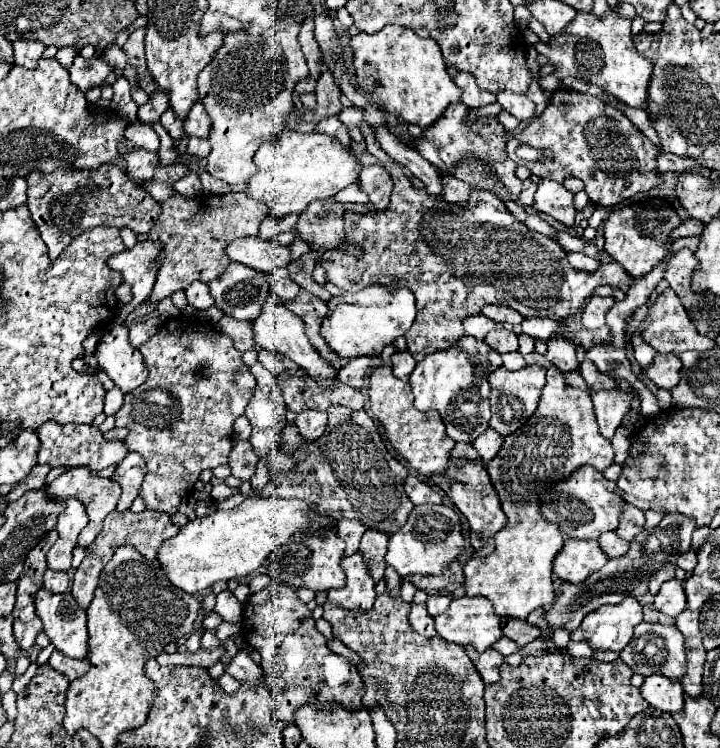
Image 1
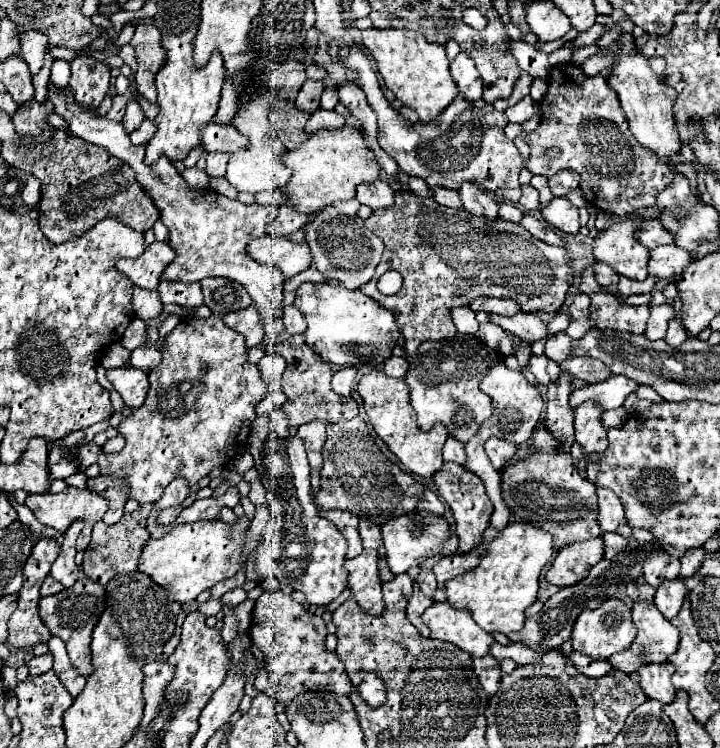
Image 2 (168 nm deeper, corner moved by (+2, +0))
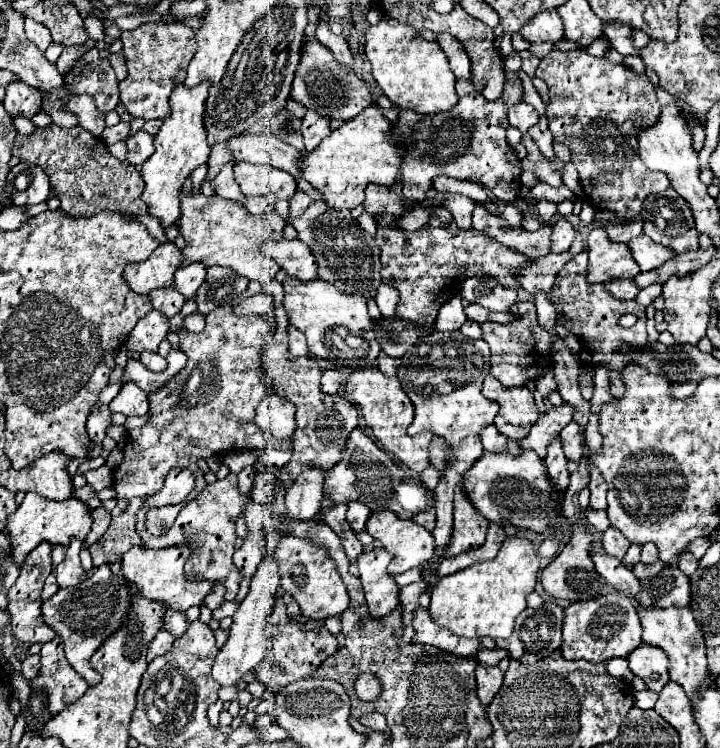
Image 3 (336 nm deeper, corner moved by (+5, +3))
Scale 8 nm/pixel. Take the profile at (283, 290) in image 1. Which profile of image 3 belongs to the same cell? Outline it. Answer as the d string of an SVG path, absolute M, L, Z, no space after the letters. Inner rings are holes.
M290 327L290 329L288 329L288 337L290 337L290 353L292 353L292 355L308 355L306 337L304 337L302 331Z

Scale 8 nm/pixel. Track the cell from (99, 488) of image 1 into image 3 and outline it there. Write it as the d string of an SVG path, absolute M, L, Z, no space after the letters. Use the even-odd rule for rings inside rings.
M26 493L20 507L6 521L6 530L9 531L10 545L12 545L12 559L20 567L24 563L26 555L44 541L48 541L52 545L68 547L72 537L86 539L90 525L92 525L90 511L86 509L86 505L82 505L82 501L78 501L74 497L70 501L50 501L36 493Z

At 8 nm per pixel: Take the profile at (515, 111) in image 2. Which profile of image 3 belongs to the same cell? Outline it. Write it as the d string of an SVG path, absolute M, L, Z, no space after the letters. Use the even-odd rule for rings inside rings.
M518 103L512 105L512 109L508 111L508 123L516 129L520 129L522 133L526 133L532 125L538 123L538 111L528 105L528 103Z

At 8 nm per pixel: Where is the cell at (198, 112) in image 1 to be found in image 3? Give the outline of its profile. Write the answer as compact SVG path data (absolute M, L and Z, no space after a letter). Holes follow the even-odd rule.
M272 133L238 135L226 143L236 159L242 159L248 163L270 163L278 169L288 171L290 175L296 175L300 169L302 153L282 143L280 139L276 139Z

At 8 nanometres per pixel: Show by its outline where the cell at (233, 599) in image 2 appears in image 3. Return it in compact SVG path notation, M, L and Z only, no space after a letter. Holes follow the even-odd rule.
M230 473L228 477L224 477L224 479L220 479L212 485L206 485L206 489L182 509L174 527L162 537L154 537L145 529L145 514L149 510L148 505L150 505L148 499L150 499L150 496L147 497L143 507L140 507L138 513L136 513L136 530L138 535L142 537L142 545L146 549L164 549L164 547L170 547L170 545L188 545L190 557L188 557L186 567L184 567L186 577L190 581L222 583L226 587L226 599L234 601L236 595L238 595L238 589L240 589L240 581L242 581L240 571L232 563L234 543L236 543L236 519L242 515L246 503L252 499L250 493L248 495L240 493L238 477L234 473Z

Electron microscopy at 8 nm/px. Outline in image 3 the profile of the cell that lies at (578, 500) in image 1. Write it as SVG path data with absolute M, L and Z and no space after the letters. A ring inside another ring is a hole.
M522 451L520 455L510 453L488 453L462 475L462 489L476 511L492 523L514 525L530 529L534 533L556 533L560 513L560 493L546 477L542 459L534 451Z

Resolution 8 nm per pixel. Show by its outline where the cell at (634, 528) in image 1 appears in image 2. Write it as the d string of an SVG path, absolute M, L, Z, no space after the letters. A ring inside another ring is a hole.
M597 488L597 496L599 496L599 514L597 514L597 520L599 520L599 526L603 532L617 532L619 526L627 524L627 518L625 518L625 508L623 504L619 502L619 498L609 492L607 488Z

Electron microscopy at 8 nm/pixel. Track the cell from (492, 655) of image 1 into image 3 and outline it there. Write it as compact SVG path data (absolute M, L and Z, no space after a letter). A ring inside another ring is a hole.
M476 667L476 693L478 699L482 703L482 707L488 707L494 699L494 695L498 693L498 689L502 687L502 679L504 673L498 667Z

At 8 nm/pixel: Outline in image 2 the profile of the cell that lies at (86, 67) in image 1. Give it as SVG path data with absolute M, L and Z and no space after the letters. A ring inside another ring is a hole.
M79 56L71 60L71 80L69 86L75 90L75 100L99 106L109 90L109 66L89 56Z

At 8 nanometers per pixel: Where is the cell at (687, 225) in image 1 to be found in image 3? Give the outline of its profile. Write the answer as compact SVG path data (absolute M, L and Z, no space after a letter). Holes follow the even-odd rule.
M622 221L622 223L606 223L604 229L608 231L608 237L614 241L614 243L626 243L634 237L638 237L644 229L642 229L642 221Z

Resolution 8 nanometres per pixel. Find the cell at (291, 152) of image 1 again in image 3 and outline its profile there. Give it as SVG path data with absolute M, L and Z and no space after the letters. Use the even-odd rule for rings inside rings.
M372 105L364 109L352 121L346 121L340 129L322 139L314 153L302 159L302 179L312 183L322 193L324 201L334 209L354 209L364 201L364 189L368 183L392 187L398 181L400 165L406 149L392 139L390 121L384 113Z

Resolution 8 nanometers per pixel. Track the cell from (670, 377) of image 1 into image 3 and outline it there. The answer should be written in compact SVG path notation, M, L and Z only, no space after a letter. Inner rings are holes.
M564 403L560 407L552 407L546 415L540 415L538 425L534 425L526 437L526 441L520 441L518 445L522 449L532 449L538 453L540 459L546 457L548 445L552 439L558 437L562 427L566 427L572 421L572 405Z

